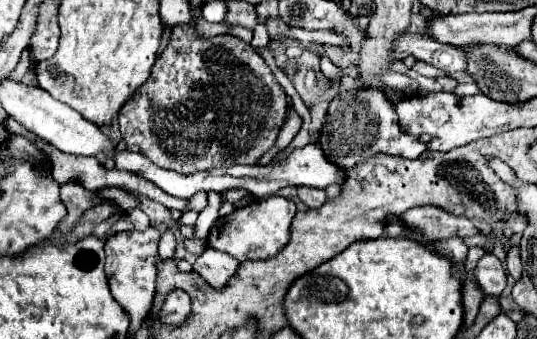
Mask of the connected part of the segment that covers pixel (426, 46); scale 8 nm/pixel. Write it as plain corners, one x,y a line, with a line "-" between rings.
402,34
402,40
398,40
394,46
398,60
404,60
412,54
418,60
424,60
448,74
464,70
468,62
468,54
464,48
446,46
442,42
434,42
432,38
422,38
414,34

